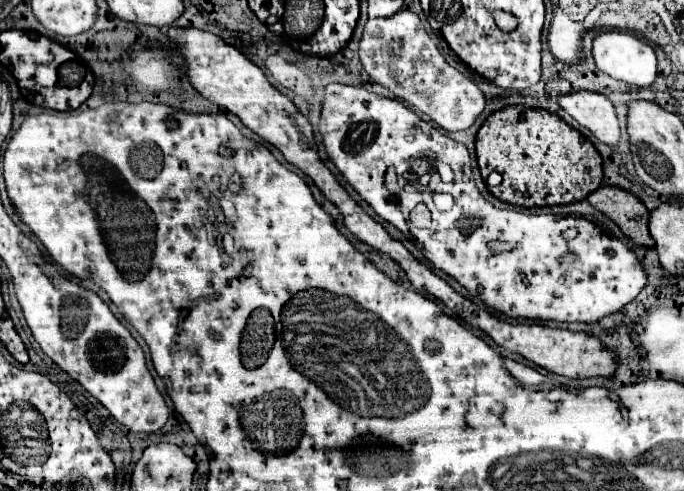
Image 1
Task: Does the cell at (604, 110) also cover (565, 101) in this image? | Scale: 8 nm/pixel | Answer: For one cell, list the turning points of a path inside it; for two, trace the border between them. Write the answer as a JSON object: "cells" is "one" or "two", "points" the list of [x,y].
{"cells":"one","points":[[581,100]]}

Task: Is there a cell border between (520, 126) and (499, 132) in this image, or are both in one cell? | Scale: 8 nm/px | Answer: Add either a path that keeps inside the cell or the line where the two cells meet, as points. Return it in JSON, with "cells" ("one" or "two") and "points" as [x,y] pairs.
{"cells":"one","points":[[510,132]]}

